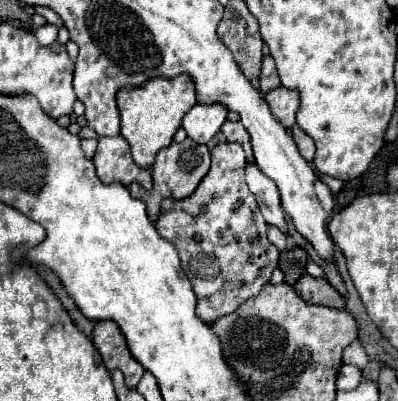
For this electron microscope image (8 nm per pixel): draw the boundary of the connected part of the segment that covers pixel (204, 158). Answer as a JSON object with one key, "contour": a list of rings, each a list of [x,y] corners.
{"contour":[[[185,138],[183,142],[171,142],[167,148],[163,148],[157,154],[155,164],[151,168],[155,196],[159,196],[159,200],[163,200],[163,198],[183,200],[183,198],[187,198],[189,194],[193,194],[193,190],[199,186],[199,182],[207,174],[209,164],[211,164],[209,148],[205,144],[197,144],[191,138]]]}

